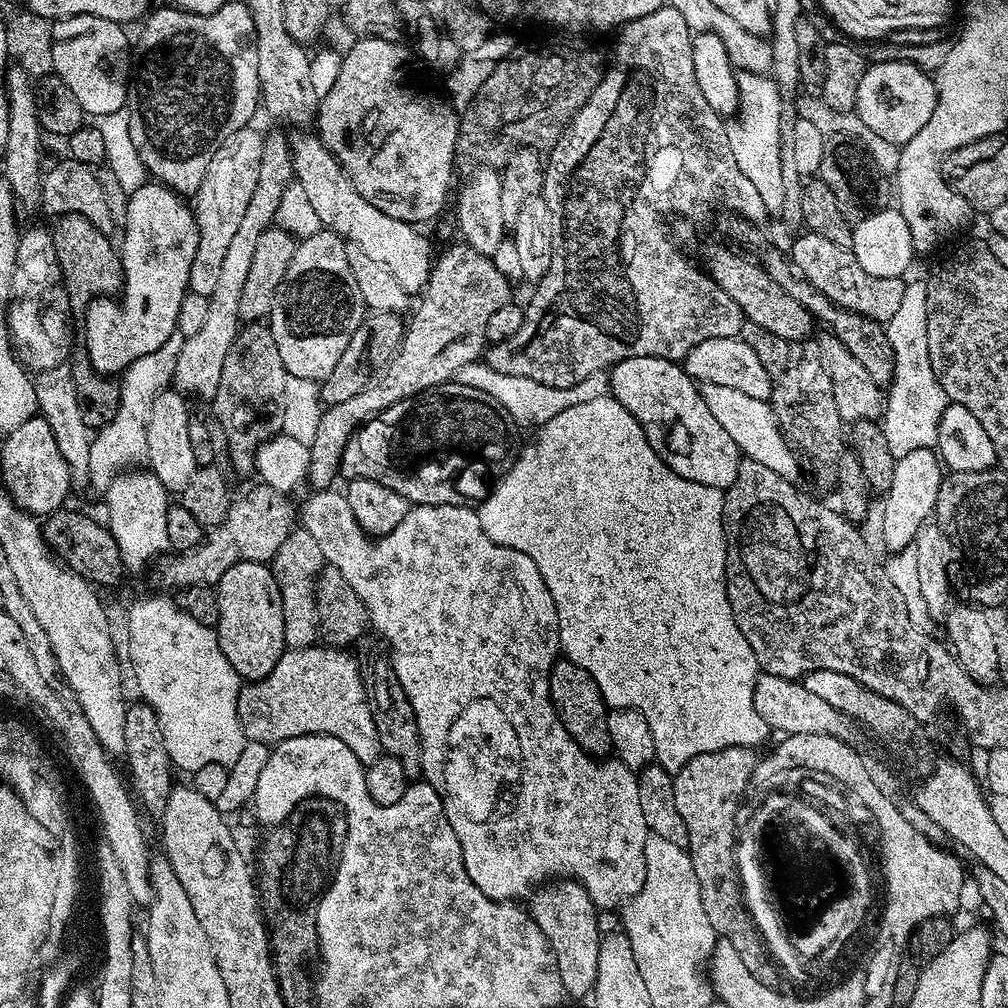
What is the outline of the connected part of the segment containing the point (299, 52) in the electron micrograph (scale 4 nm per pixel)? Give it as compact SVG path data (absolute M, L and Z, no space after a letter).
M272 30L272 32L259 32L256 35L256 53L258 54L258 76L263 111L267 111L274 119L296 124L298 128L311 125L315 121L319 108L319 98L311 83L310 59L307 49L290 38L287 30Z

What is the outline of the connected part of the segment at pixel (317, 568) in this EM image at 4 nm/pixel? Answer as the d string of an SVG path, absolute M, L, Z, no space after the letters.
M303 526L293 529L270 562L279 593L282 594L284 642L289 649L311 647L317 641L315 580L325 566L319 545Z

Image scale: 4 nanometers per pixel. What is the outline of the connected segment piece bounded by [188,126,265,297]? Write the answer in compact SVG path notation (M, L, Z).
M256 126L233 128L216 145L216 152L206 166L206 178L194 197L194 215L198 226L198 250L194 250L194 262L190 266L188 290L203 296L212 295L217 286L225 253L245 217L246 206L253 197L258 183L258 170L262 161L265 137Z

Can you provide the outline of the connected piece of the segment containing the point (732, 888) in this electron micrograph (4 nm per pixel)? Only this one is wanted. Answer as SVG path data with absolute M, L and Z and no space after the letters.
M745 746L698 754L686 766L682 766L682 770L675 773L672 780L675 805L689 831L686 851L698 878L706 918L710 918L710 926L714 926L717 937L731 942L738 954L742 954L742 962L746 962L750 974L754 974L762 986L774 988L781 983L782 968L769 952L764 937L752 921L744 903L744 890L736 865L736 811L740 808L740 800L745 799L744 791L758 759L757 753L752 752L755 751Z

